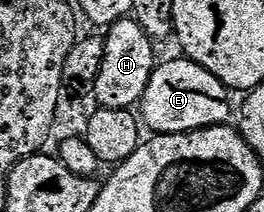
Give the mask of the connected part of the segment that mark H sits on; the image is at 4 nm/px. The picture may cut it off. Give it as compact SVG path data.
M137 19L117 20L109 25L104 39L104 62L92 89L92 96L103 108L133 109L141 101L144 90L152 78L156 67L154 60L155 41L138 25Z

